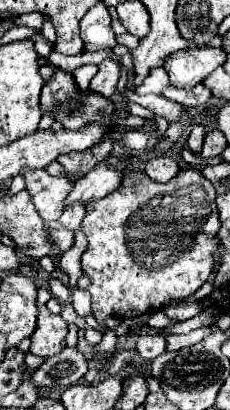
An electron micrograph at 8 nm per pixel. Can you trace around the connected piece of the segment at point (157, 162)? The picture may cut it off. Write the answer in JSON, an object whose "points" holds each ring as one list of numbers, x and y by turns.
{"points":[[156,157,156,159,150,159,146,163,146,175,156,183,170,181,172,177,178,175,178,171,180,171,178,163,170,157]]}

